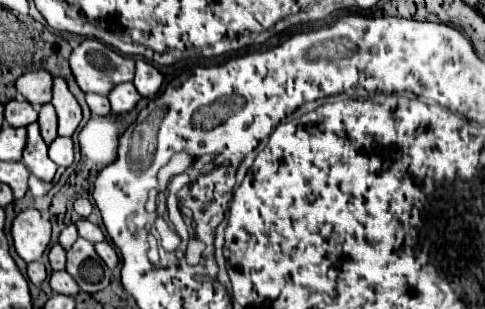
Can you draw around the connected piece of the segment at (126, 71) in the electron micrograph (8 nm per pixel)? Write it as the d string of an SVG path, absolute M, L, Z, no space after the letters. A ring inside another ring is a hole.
M83 39L69 55L69 65L83 93L109 95L111 87L133 81L135 59L119 55L97 39Z

